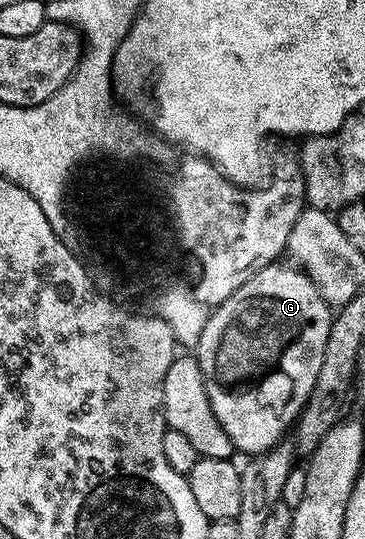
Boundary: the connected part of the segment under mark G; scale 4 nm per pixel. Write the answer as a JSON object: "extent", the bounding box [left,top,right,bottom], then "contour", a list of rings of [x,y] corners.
{"extent":[194,263,333,454],"contour":[[[273,263],[262,267],[262,271],[258,271],[250,279],[246,279],[246,283],[242,283],[242,287],[238,287],[238,291],[234,291],[234,295],[230,295],[230,299],[226,299],[209,312],[206,327],[202,327],[202,335],[194,346],[194,356],[202,367],[202,379],[206,383],[206,395],[210,399],[210,407],[214,407],[214,415],[218,419],[218,423],[222,423],[222,431],[226,431],[226,435],[230,435],[230,443],[237,454],[265,453],[289,436],[290,430],[300,417],[306,399],[310,399],[310,391],[314,391],[314,379],[318,379],[318,371],[322,368],[322,355],[326,351],[326,339],[330,339],[333,316],[333,310],[318,291],[316,284],[304,274],[303,269],[293,267],[288,263]]]}

